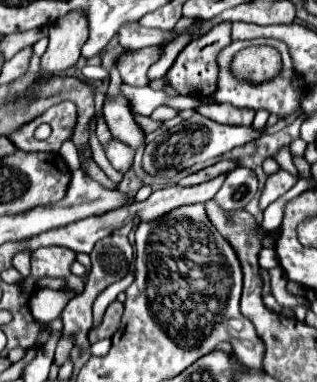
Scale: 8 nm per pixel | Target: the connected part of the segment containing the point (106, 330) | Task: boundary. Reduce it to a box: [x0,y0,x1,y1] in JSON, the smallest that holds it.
[88,299,124,343]

